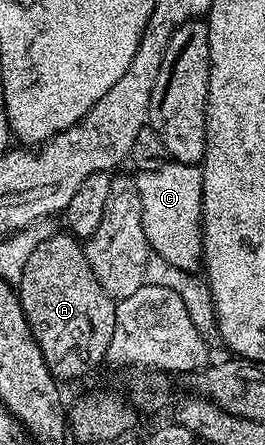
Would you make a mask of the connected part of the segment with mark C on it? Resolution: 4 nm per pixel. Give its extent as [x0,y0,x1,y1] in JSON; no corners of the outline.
[136,161,203,271]

